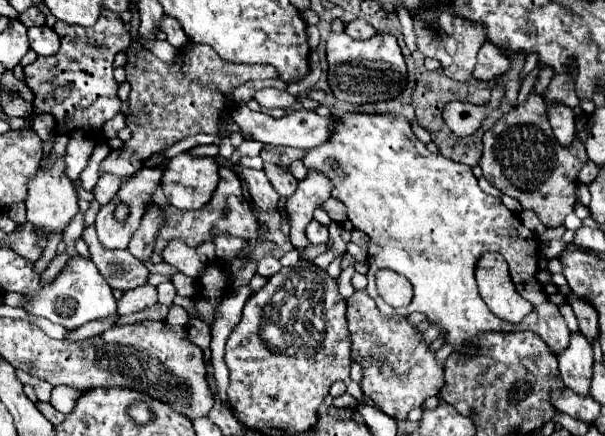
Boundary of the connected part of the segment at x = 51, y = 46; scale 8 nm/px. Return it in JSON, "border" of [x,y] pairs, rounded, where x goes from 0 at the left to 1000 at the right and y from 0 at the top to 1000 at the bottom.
{"border":[[[55,60],[48,64],[48,106],[64,128],[88,128],[98,115],[98,87],[78,60]]]}

